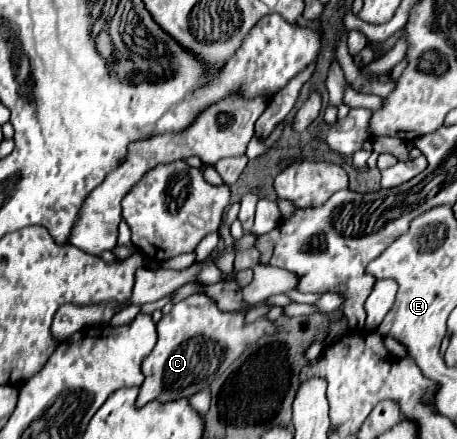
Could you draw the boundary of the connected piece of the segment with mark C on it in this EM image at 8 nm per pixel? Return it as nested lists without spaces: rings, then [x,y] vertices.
[[[193,294],[183,302],[177,302],[157,324],[159,340],[155,350],[141,364],[145,382],[139,390],[137,406],[141,408],[151,400],[171,402],[197,394],[207,388],[209,382],[217,378],[217,374],[221,374],[249,342],[257,342],[261,334],[275,334],[275,324],[265,318],[259,318],[253,324],[245,324],[243,320],[243,314],[221,312],[205,294]]]

